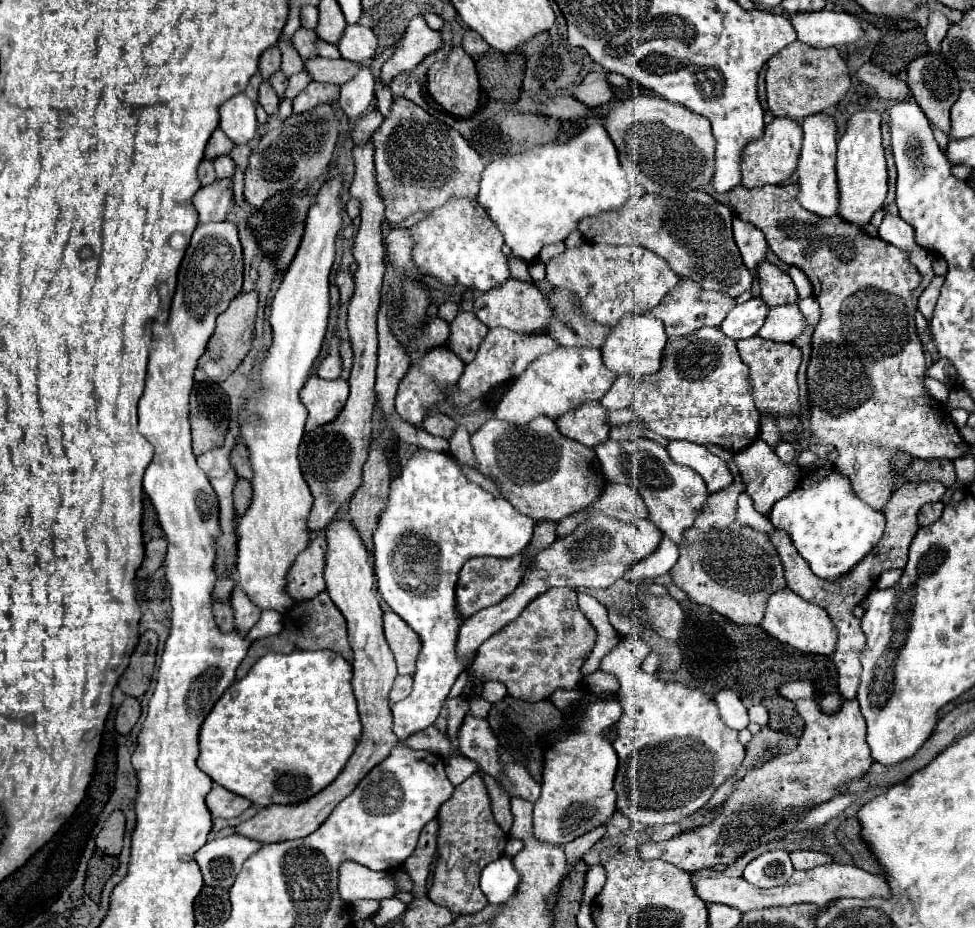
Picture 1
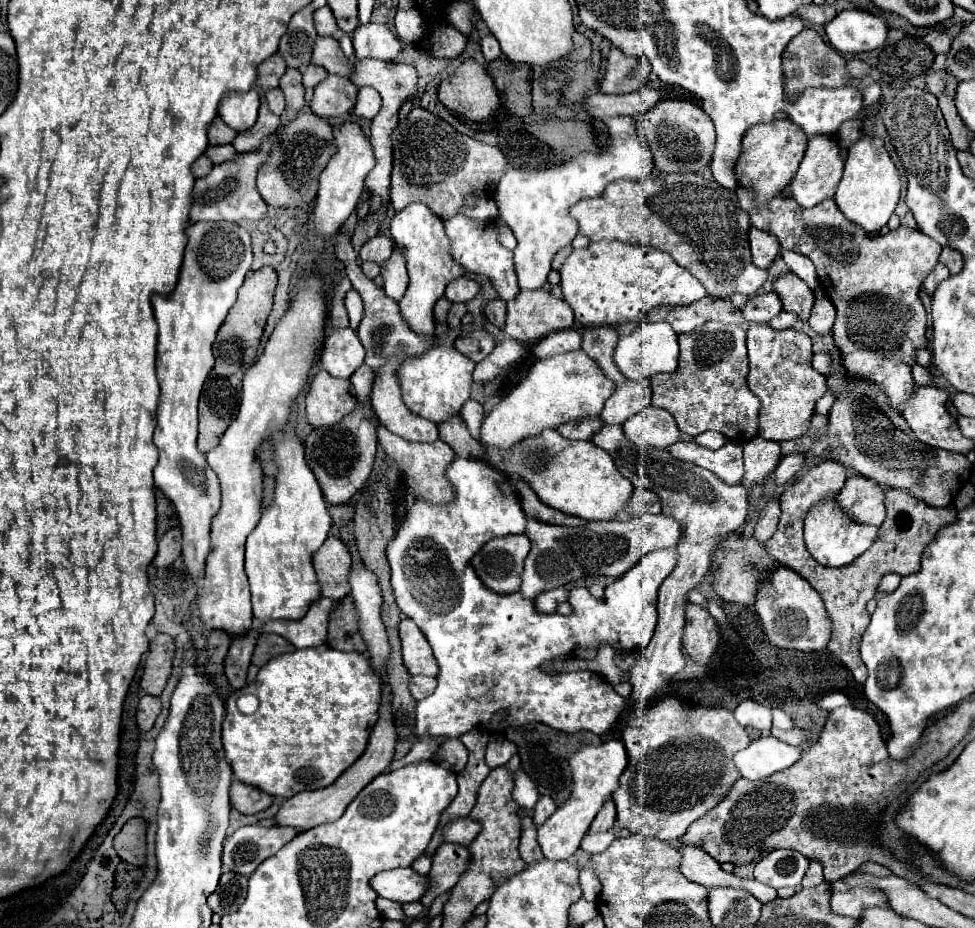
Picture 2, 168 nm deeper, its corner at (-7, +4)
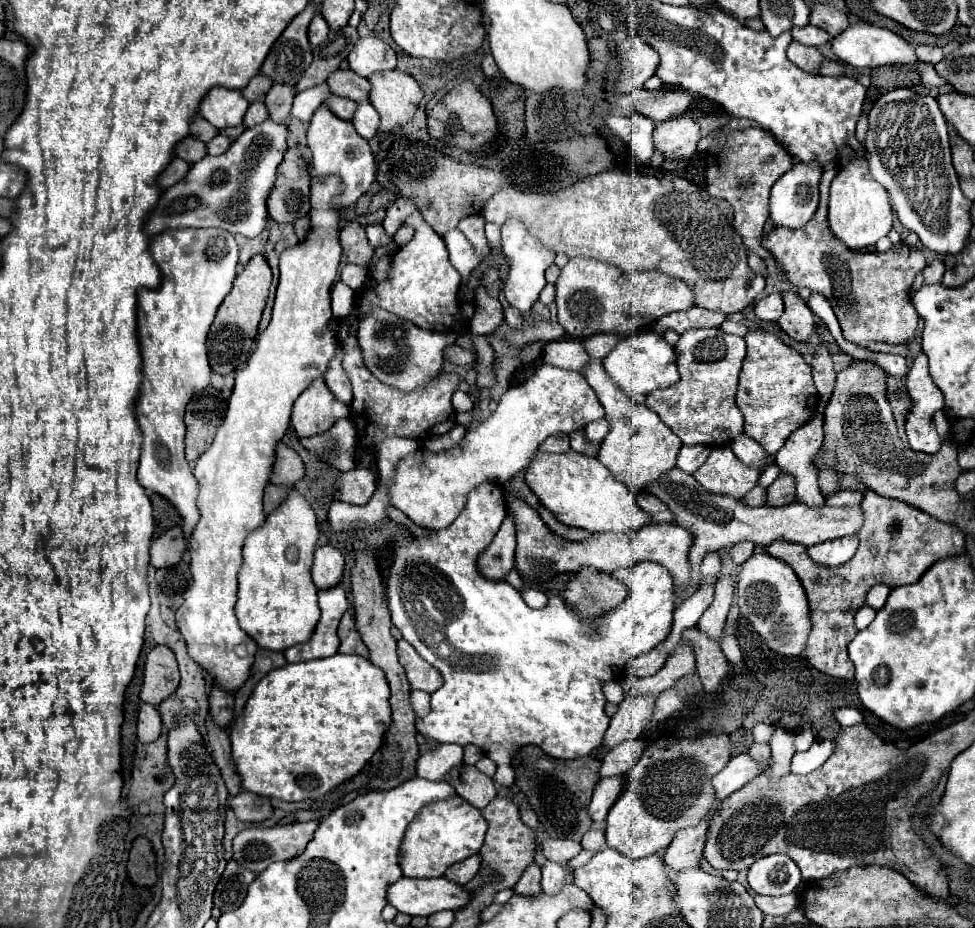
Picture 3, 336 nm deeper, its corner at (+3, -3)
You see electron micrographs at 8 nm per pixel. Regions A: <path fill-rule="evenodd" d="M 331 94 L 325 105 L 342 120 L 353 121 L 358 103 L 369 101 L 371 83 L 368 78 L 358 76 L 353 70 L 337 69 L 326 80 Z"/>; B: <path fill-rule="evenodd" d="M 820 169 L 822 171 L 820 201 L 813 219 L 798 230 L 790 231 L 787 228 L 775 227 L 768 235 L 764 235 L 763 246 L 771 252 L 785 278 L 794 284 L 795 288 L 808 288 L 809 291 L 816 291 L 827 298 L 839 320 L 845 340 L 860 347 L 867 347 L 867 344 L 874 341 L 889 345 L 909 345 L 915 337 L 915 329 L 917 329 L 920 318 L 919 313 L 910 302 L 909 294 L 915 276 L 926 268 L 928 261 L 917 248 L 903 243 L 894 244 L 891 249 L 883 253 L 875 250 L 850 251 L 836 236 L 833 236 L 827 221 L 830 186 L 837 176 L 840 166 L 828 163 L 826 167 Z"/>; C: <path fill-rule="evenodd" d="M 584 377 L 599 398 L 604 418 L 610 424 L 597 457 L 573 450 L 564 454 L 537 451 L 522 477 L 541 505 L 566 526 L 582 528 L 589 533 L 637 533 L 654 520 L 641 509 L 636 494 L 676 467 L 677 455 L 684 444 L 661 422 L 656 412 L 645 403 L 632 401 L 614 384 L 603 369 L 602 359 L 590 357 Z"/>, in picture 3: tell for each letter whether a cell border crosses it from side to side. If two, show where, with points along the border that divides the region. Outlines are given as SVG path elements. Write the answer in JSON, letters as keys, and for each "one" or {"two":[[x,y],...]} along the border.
{"A":{"two":[[332,94],[352,99],[357,103]]},"B":"one","C":{"two":[[597,457],[596,459],[615,479],[623,483],[635,494]]}}

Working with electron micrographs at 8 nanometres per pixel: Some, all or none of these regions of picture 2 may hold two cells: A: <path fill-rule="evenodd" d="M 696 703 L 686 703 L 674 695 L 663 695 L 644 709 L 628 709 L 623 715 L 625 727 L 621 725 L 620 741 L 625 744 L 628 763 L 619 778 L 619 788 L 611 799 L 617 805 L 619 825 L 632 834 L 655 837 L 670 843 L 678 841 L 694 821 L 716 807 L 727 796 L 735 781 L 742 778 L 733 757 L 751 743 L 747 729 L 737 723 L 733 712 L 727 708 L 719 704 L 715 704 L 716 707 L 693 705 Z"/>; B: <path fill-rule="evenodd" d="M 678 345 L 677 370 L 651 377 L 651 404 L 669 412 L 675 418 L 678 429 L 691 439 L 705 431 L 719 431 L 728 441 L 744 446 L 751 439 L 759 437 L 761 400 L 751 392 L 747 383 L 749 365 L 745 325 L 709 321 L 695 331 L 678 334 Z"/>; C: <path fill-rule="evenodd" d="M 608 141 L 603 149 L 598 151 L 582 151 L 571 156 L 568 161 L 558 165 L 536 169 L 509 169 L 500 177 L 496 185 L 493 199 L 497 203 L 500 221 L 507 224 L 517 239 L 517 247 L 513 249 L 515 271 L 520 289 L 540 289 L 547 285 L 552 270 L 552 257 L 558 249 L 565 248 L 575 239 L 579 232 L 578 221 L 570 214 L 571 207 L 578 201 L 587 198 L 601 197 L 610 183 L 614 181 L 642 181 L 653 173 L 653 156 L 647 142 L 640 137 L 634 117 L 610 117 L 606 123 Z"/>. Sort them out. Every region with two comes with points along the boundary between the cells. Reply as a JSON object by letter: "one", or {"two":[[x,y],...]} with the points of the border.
{"A":"one","B":"one","C":"one"}

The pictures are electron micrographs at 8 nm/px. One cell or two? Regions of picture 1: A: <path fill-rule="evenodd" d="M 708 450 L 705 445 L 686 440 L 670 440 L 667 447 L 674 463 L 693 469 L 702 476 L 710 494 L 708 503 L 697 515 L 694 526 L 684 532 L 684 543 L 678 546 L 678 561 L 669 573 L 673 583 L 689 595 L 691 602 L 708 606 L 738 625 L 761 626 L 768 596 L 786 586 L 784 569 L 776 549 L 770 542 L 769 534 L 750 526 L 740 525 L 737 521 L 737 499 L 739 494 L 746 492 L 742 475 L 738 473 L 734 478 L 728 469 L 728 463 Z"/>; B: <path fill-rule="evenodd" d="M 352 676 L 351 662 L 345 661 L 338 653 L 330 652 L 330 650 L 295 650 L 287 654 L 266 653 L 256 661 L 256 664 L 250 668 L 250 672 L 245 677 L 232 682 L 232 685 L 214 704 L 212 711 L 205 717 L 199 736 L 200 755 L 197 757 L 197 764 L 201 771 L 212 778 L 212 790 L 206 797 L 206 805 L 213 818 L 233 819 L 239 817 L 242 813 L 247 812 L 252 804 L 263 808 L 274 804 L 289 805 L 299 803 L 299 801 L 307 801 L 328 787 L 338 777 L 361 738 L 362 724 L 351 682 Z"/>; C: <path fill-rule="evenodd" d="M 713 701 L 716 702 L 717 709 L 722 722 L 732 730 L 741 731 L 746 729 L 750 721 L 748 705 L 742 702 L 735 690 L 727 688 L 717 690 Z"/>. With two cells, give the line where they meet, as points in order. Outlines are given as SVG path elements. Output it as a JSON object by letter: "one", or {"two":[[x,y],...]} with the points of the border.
{"A":{"two":[[735,478],[728,486],[710,494]]},"B":{"two":[[213,783],[217,782],[229,790],[245,796],[252,803]]},"C":"one"}

